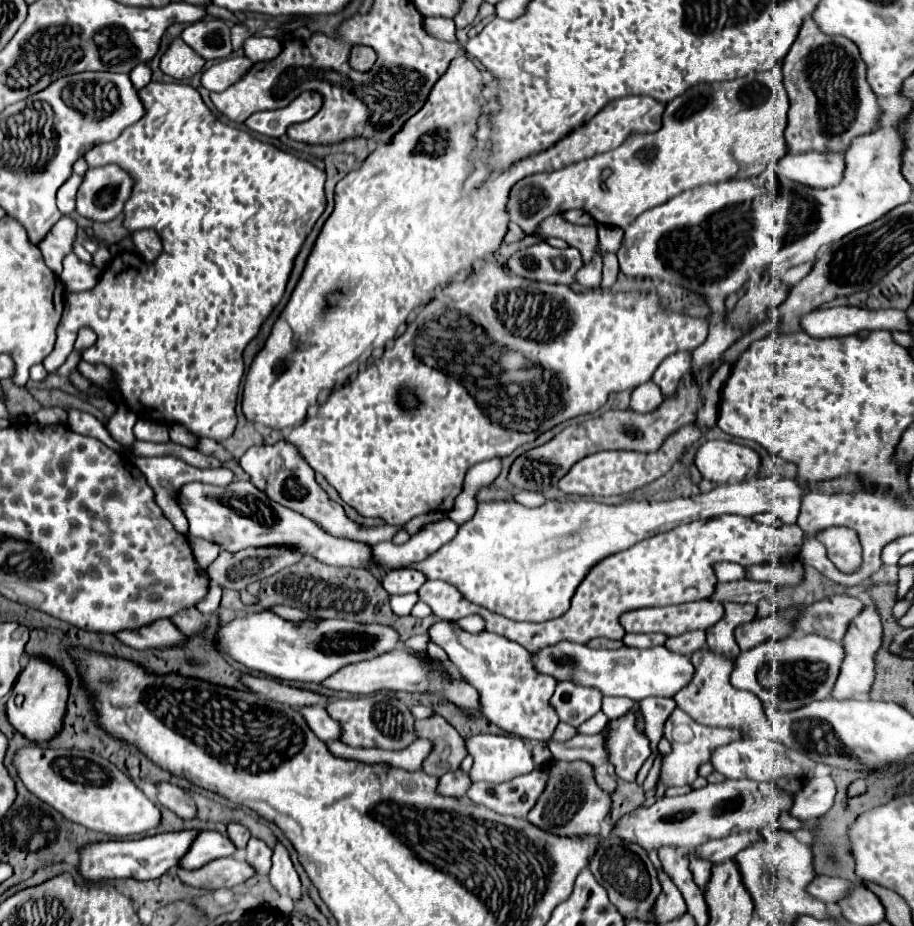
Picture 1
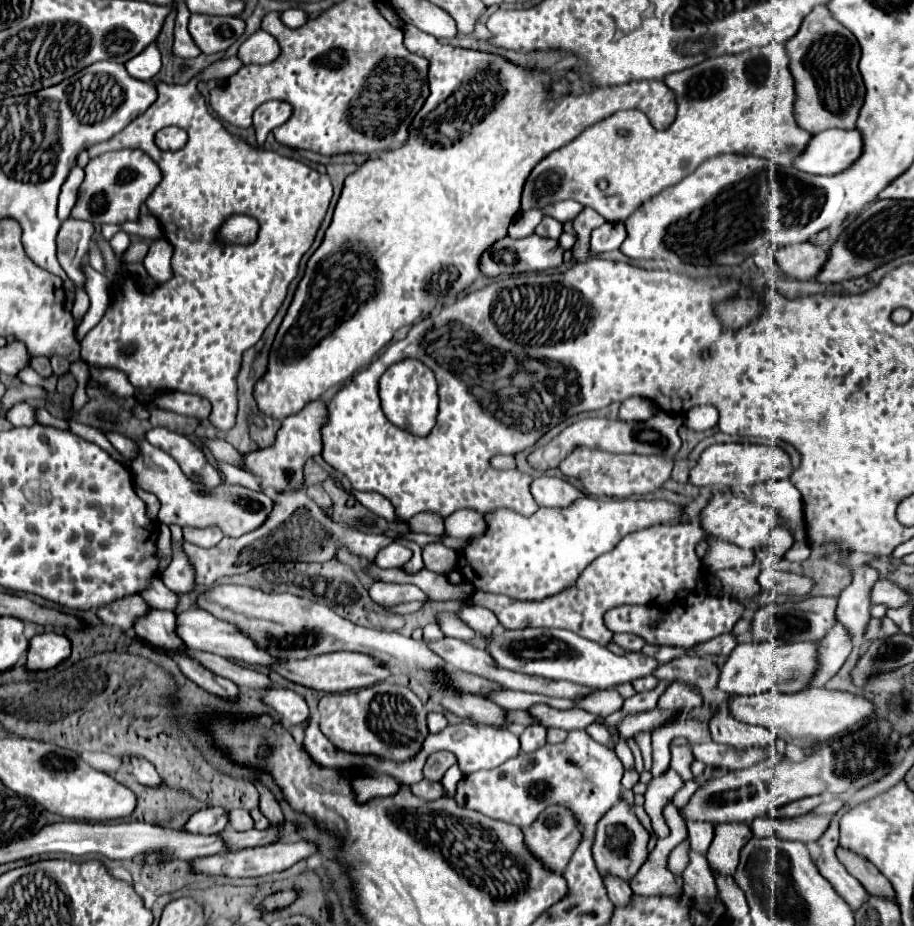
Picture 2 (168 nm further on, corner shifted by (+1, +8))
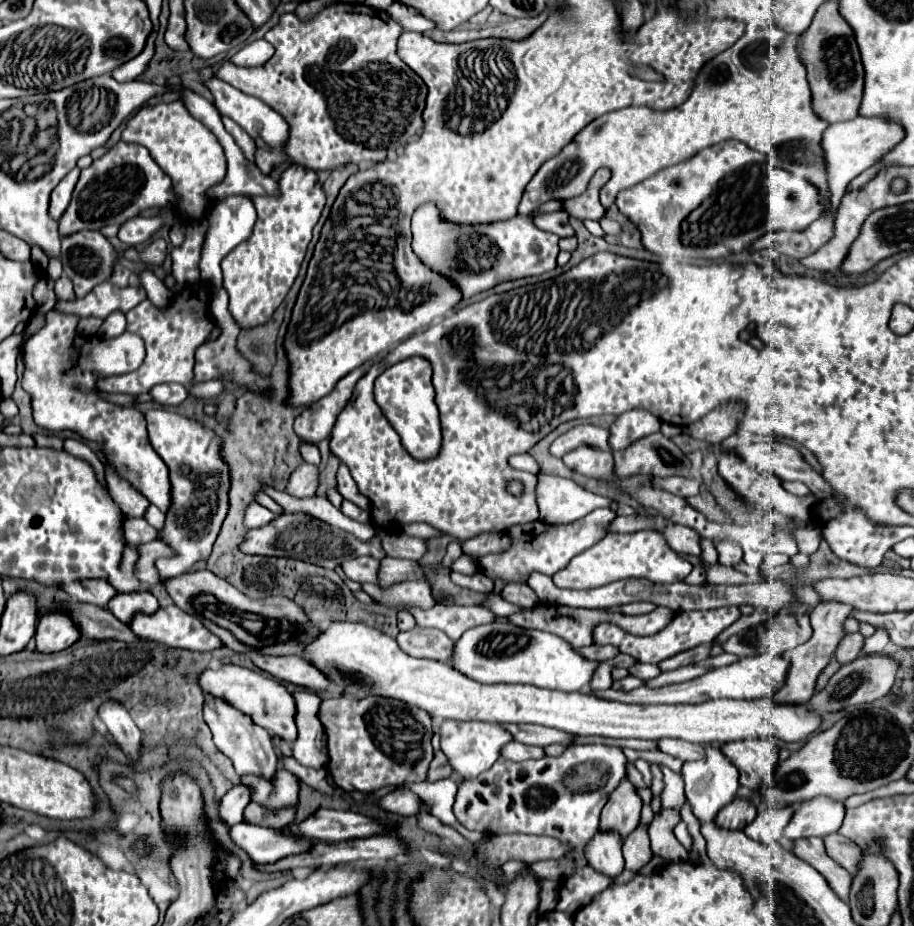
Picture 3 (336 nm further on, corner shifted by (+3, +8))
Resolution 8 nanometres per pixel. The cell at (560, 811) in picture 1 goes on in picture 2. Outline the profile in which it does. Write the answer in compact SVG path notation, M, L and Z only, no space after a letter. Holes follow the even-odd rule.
M551 806L525 830L525 840L527 848L531 848L551 872L561 874L581 840L581 832L571 812L561 806Z

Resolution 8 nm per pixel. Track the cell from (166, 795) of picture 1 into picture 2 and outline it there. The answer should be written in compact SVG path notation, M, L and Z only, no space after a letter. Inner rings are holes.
M131 756L131 766L133 766L133 776L137 778L137 782L147 784L147 786L157 786L161 784L161 776L155 772L155 766L149 760Z

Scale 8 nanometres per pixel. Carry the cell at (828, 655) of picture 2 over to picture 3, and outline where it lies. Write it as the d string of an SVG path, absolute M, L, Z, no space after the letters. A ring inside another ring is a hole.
M825 602L817 604L811 610L810 623L813 626L813 634L803 646L797 646L797 648L785 652L785 658L791 660L789 680L785 682L785 688L781 688L779 692L773 694L773 700L781 700L781 702L797 700L797 704L807 704L813 698L815 682L817 682L819 674L833 660L839 642L845 638L845 620L847 620L849 612L851 612L851 608L847 604L825 604Z

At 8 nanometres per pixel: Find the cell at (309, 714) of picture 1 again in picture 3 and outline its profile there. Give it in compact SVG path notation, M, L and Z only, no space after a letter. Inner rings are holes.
M223 664L219 670L205 670L199 676L199 686L203 688L203 692L209 692L213 696L221 696L221 698L229 700L241 712L251 714L255 724L263 726L269 734L281 736L285 742L293 742L297 738L295 698L291 696L291 692L277 678L263 676L261 672L247 670L243 666Z

